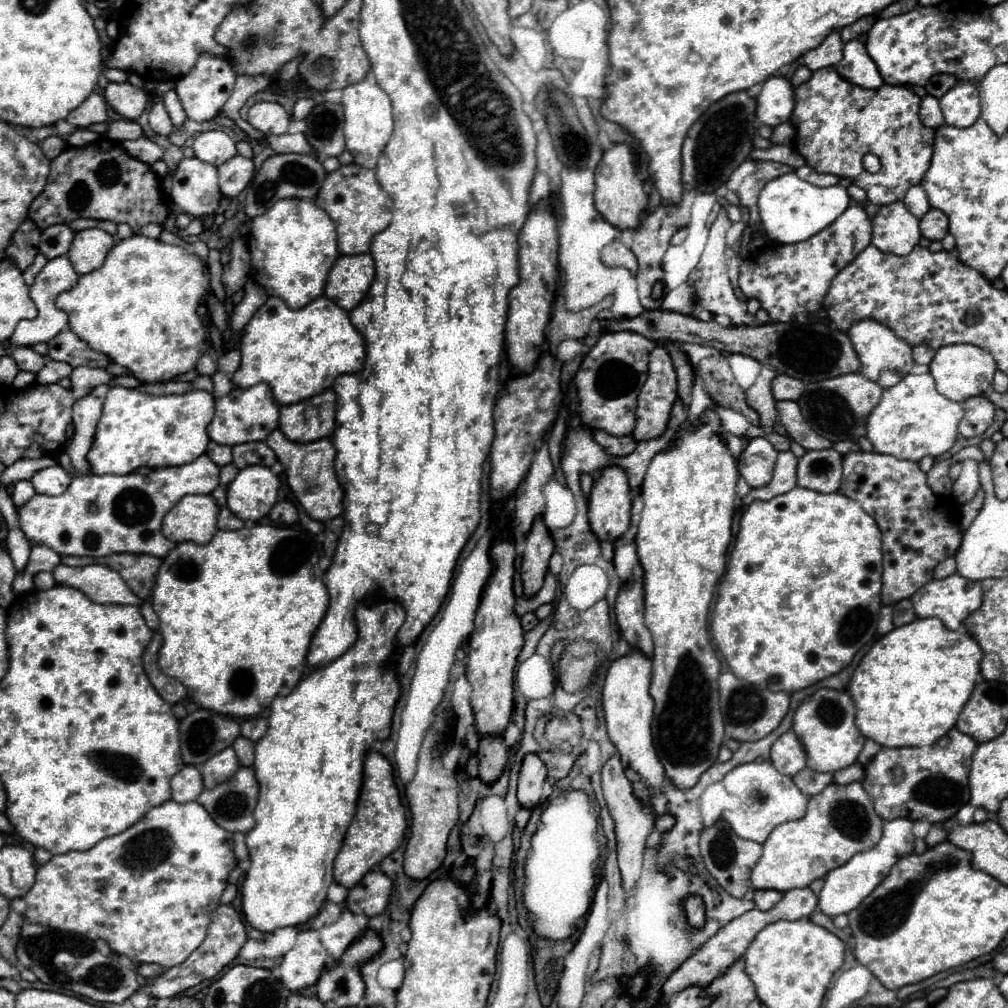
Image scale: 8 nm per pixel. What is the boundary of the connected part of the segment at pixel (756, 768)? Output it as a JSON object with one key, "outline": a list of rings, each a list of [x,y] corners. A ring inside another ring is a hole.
{"outline":[[[752,761],[732,769],[724,779],[724,787],[728,793],[740,797],[740,807],[736,811],[724,811],[722,817],[732,825],[736,835],[742,839],[752,839],[756,843],[764,843],[774,827],[786,821],[802,819],[808,807],[808,797],[794,785],[792,777],[778,773],[770,761]]]}

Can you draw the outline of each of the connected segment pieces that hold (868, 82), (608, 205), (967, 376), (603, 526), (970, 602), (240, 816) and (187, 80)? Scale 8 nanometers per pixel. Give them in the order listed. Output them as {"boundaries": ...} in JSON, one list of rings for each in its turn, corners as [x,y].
{"boundaries":[[[[852,39],[844,45],[844,59],[836,65],[836,71],[850,83],[864,89],[880,89],[884,85],[876,63],[868,55],[864,43],[858,39]]],[[[618,143],[604,151],[602,161],[598,163],[598,169],[596,169],[594,203],[600,215],[620,231],[636,229],[640,225],[640,213],[644,213],[648,207],[648,195],[642,189],[642,181],[634,173],[632,153],[628,145]]],[[[946,345],[936,351],[936,357],[930,363],[930,373],[936,381],[938,393],[960,403],[970,397],[982,395],[992,385],[996,373],[996,361],[992,359],[992,355],[988,355],[984,349],[976,345]]],[[[608,467],[592,487],[588,519],[598,541],[614,543],[630,525],[632,493],[626,473],[620,467]]],[[[954,573],[946,579],[932,579],[912,595],[918,617],[938,617],[948,629],[956,631],[962,621],[980,607],[982,589],[978,581]]],[[[240,767],[232,779],[200,793],[198,803],[226,831],[248,833],[254,827],[254,807],[258,801],[258,783],[252,767]]],[[[202,53],[200,59],[196,61],[194,69],[176,81],[176,93],[178,93],[178,99],[180,99],[186,115],[192,121],[208,121],[220,113],[222,105],[232,95],[234,81],[236,81],[236,73],[226,59],[214,57],[210,53]]]]}

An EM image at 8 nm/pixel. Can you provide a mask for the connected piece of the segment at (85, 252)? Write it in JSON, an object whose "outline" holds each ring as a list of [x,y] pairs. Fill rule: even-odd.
{"outline":[[[86,229],[76,233],[76,241],[72,241],[72,247],[68,251],[68,259],[72,265],[76,265],[76,273],[84,275],[94,269],[98,269],[108,251],[114,247],[112,235],[108,235],[102,229]]]}

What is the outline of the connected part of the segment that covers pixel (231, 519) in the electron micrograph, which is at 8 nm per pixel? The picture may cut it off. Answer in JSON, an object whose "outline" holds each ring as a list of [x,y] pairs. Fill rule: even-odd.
{"outline":[[[222,507],[218,513],[218,529],[242,529],[246,523],[242,519],[236,519],[228,507]]]}

